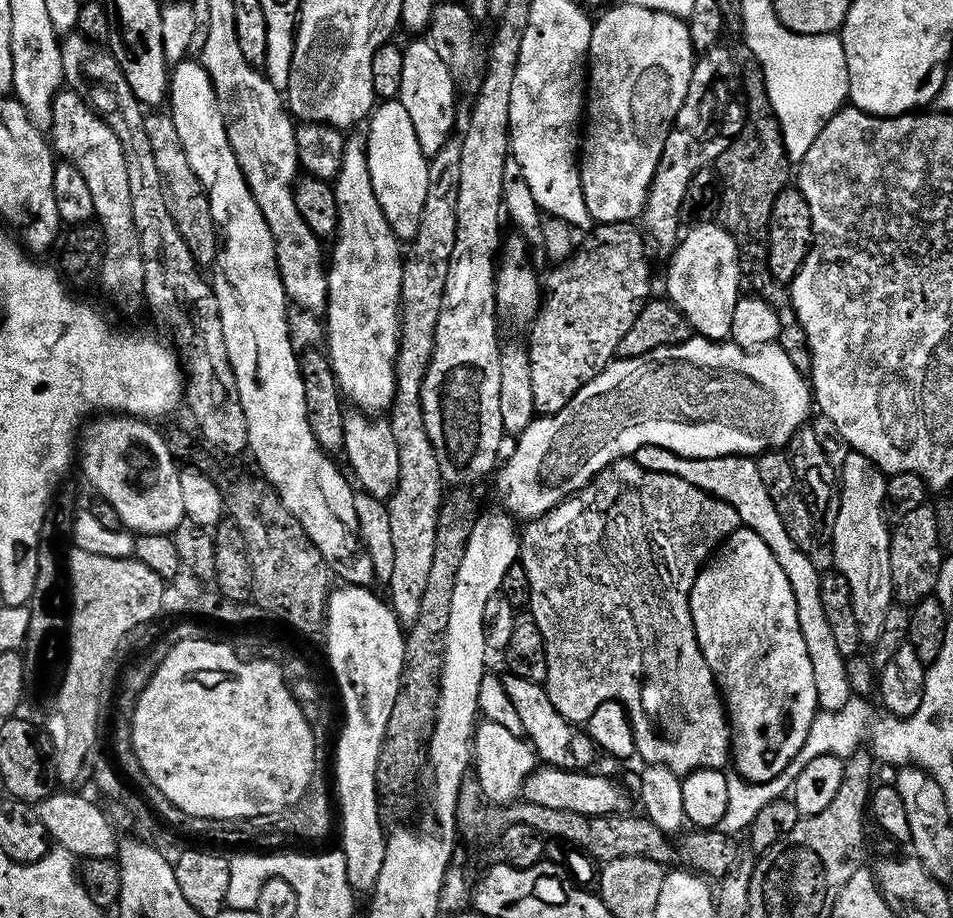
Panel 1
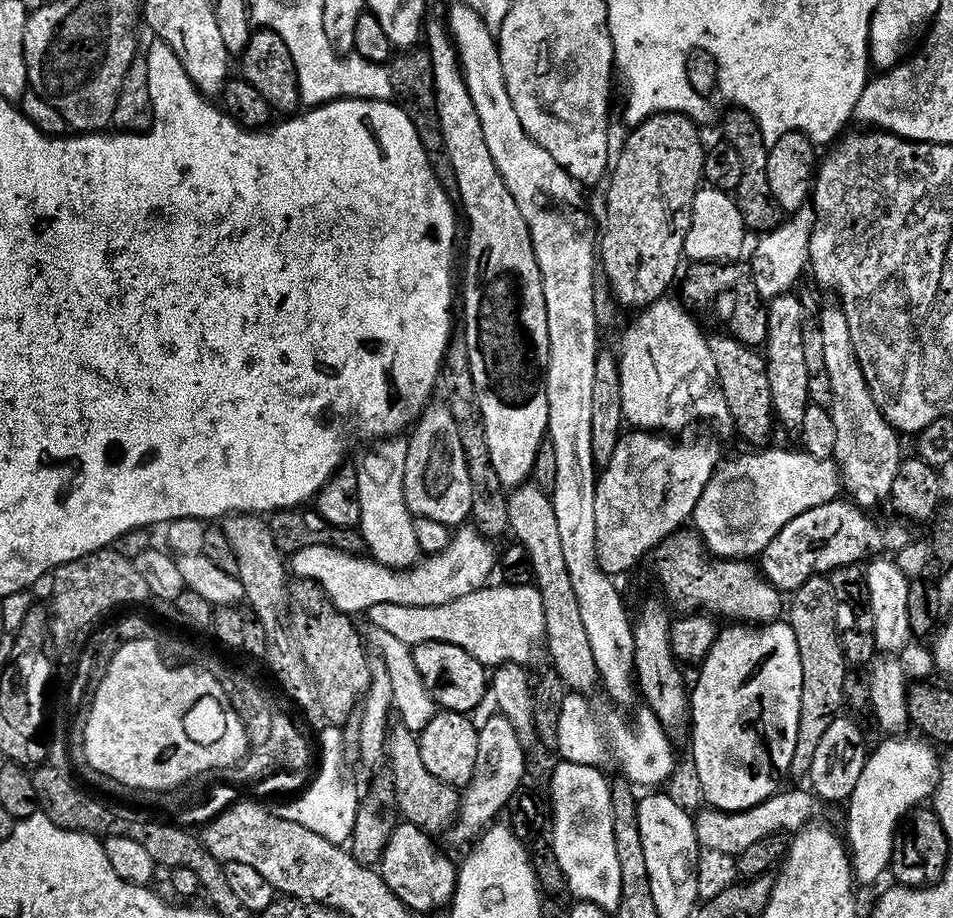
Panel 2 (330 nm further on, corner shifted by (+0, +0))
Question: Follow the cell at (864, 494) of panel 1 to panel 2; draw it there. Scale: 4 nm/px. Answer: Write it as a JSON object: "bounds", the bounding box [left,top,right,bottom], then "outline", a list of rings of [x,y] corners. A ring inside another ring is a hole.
{"bounds":[818,306,902,510],"outline":[[[839,306],[825,307],[818,319],[822,330],[822,343],[826,353],[826,374],[830,389],[830,413],[837,431],[837,448],[834,457],[842,477],[842,488],[855,503],[865,510],[873,510],[880,503],[887,501],[894,490],[894,478],[898,478],[898,470],[902,453],[900,440],[895,428],[886,422],[882,410],[874,402],[874,394],[862,374],[862,366],[858,362],[858,354],[854,350],[854,340],[850,338],[850,324],[846,322],[844,309]]]}

